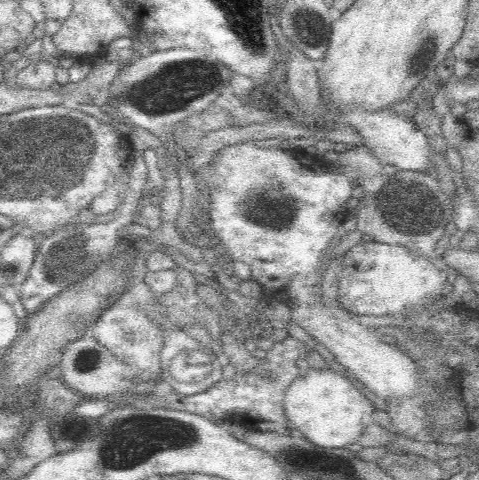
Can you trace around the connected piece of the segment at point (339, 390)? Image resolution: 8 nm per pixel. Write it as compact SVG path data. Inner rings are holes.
M308 368L304 374L300 374L284 396L284 408L292 426L296 426L306 440L322 448L344 448L348 444L356 444L358 436L376 422L370 398L360 394L350 384L350 378L334 370Z

